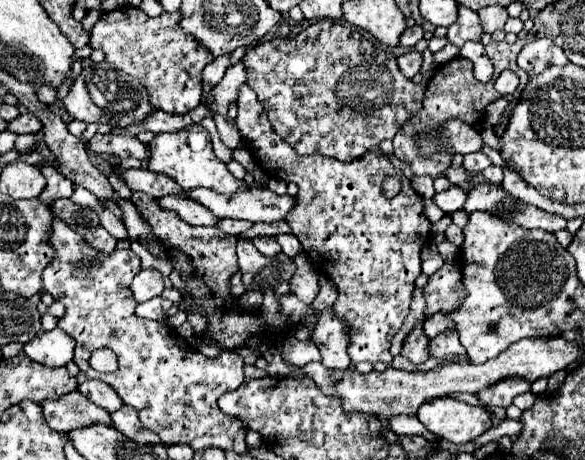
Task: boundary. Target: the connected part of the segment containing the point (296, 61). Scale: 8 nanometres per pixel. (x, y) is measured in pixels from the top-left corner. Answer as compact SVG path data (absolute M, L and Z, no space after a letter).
M321 20L321 22L315 22L311 24L307 30L303 30L301 34L297 34L295 38L279 38L279 40L273 40L273 42L259 42L257 48L249 50L247 56L243 58L245 66L247 66L247 84L257 92L259 96L259 102L265 106L267 110L267 116L269 116L269 122L273 126L273 130L289 144L295 148L297 154L323 154L323 156L329 156L329 158L337 158L341 162L351 162L359 156L363 156L367 150L371 148L377 148L383 140L393 140L397 130L407 122L411 120L423 106L423 92L425 92L425 86L423 84L413 84L411 80L407 80L399 68L397 68L397 62L395 62L395 56L389 52L389 50L383 50L375 40L369 40L365 36L359 34L357 28L353 26L345 26L341 22L329 22L329 20Z

